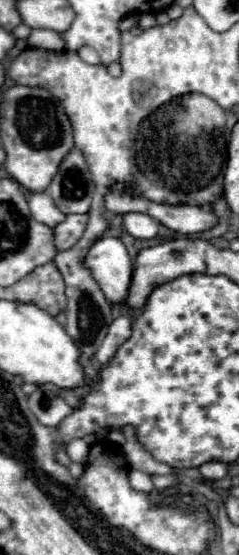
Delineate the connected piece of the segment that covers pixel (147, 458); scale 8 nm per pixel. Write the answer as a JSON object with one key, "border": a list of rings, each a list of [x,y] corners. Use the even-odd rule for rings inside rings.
{"border":[[[131,425],[121,427],[121,431],[127,437],[127,443],[123,445],[123,453],[125,453],[131,469],[139,469],[139,471],[145,471],[149,475],[169,475],[169,473],[173,473],[173,469],[169,465],[155,461],[153,455],[139,445],[139,441],[135,437],[135,429]]]}

